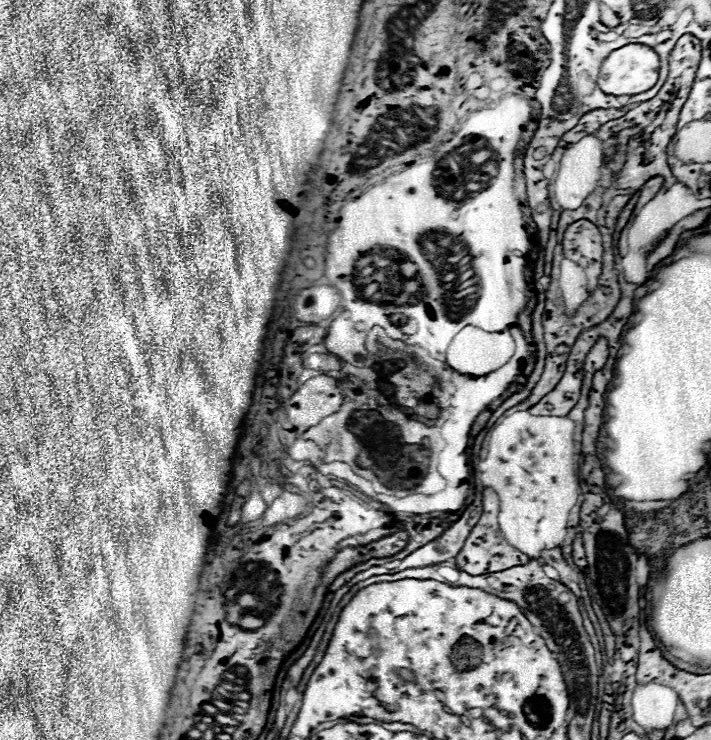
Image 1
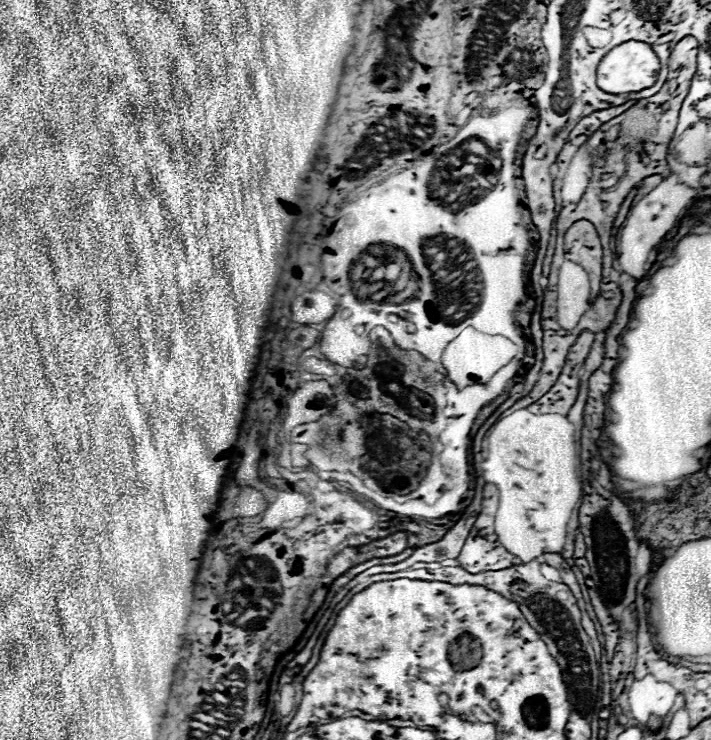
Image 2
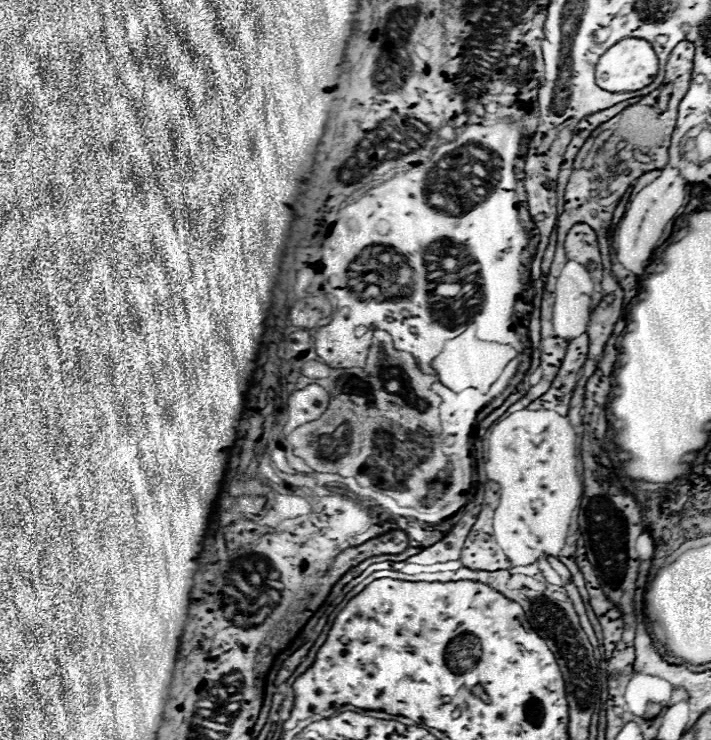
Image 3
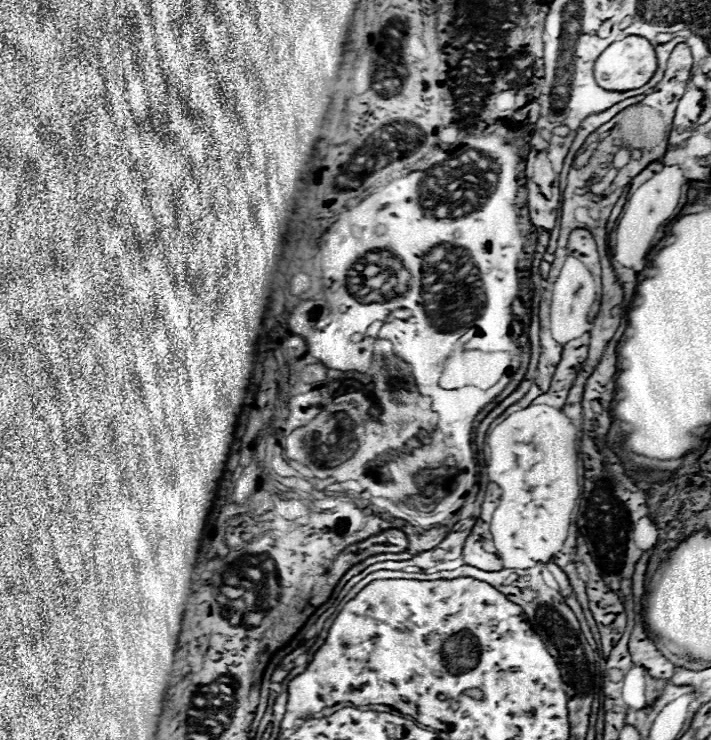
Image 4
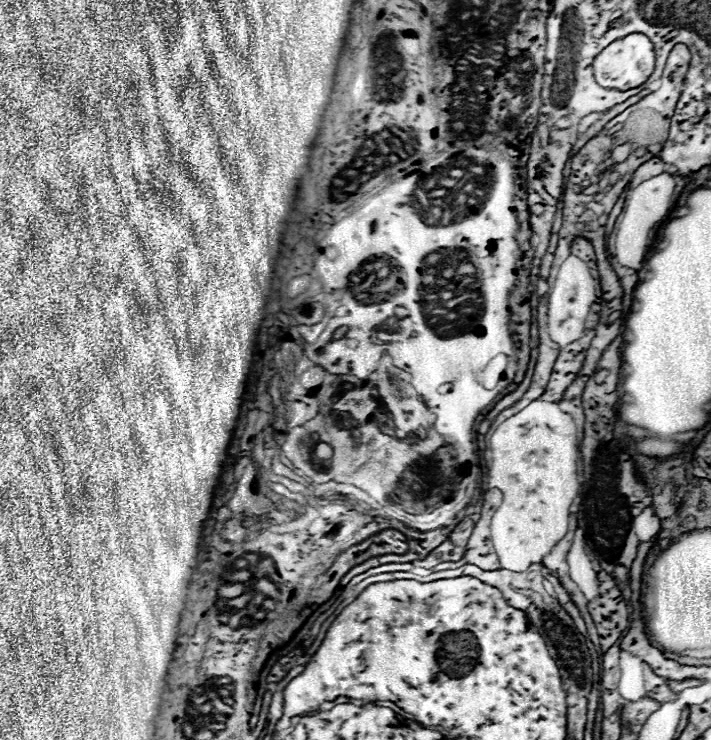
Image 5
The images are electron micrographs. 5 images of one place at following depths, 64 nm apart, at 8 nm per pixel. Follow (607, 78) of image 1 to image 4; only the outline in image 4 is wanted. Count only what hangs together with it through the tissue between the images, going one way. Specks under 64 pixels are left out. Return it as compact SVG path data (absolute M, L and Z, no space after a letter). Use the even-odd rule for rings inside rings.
M626 36L624 40L612 42L600 58L594 62L594 78L604 90L616 90L616 92L626 92L626 90L636 90L644 86L656 72L656 54L652 44L642 38L642 36Z

